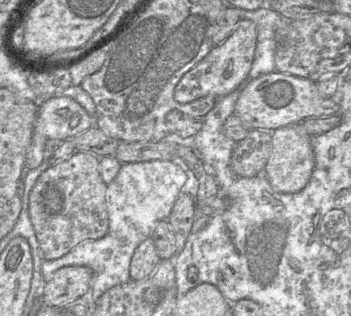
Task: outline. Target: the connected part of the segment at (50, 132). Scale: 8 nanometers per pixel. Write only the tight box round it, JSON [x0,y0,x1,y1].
[33,96,94,140]

